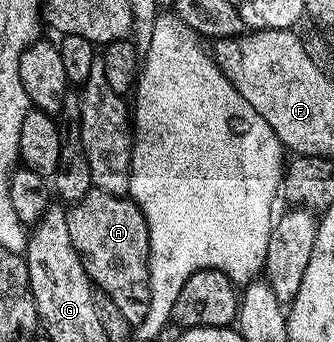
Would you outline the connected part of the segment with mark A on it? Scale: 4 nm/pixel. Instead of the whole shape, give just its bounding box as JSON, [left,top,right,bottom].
[67,190,149,326]

